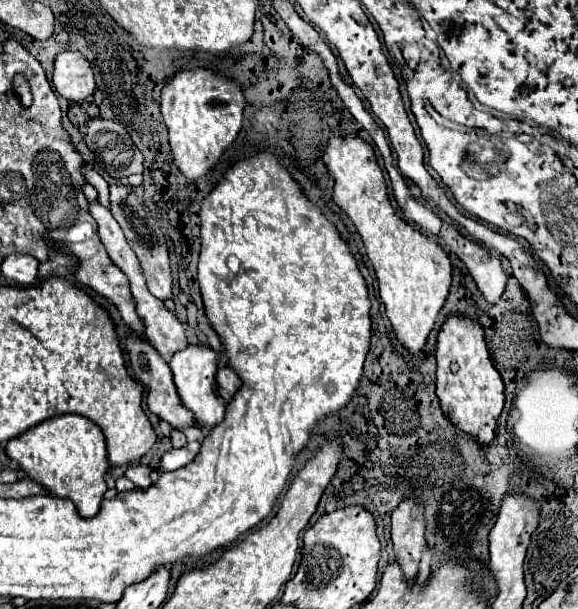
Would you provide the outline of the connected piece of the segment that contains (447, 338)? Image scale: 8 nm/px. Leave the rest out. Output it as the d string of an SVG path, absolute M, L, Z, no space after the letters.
M449 315L437 335L437 397L447 419L487 445L495 435L495 417L503 409L503 379L493 367L481 323L465 315Z

